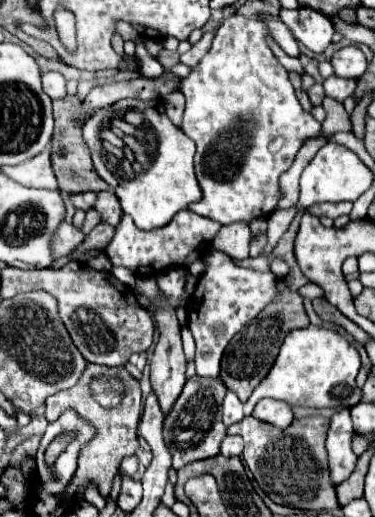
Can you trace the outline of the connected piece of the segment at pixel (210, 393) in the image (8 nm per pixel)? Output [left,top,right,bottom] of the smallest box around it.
[163,378,227,470]

